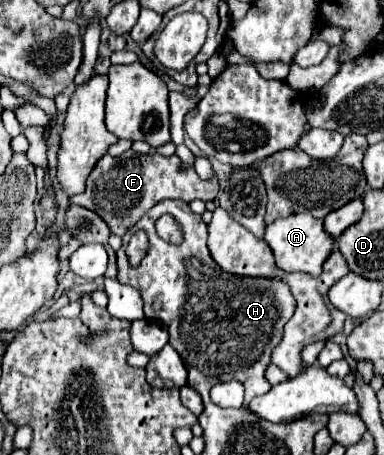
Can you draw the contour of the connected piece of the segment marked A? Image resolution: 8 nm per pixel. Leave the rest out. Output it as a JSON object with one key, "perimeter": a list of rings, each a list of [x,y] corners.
{"perimeter":[[[311,213],[289,215],[275,219],[265,227],[265,241],[269,243],[277,265],[283,271],[305,271],[311,275],[321,273],[321,265],[333,249],[333,239],[323,229],[323,219],[315,219]]]}

